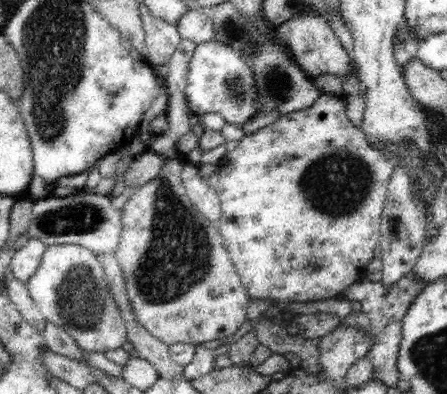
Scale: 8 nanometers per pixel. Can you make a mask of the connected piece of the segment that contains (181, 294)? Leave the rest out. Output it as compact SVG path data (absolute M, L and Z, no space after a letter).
M181 39L168 63L170 71L163 78L163 85L166 87L169 99L165 111L169 126L167 131L156 135L154 142L147 146L147 151L162 155L165 165L160 171L160 176L154 177L146 185L135 188L121 208L121 232L114 255L126 281L126 295L131 305L130 312L136 314L138 323L141 323L150 335L155 335L166 345L206 343L206 341L234 335L246 321L249 301L218 225L208 220L193 206L185 193L181 177L186 161L177 146L181 137L189 133L188 118L194 114L187 104L184 91L187 87L188 64L193 58L192 54L196 46L189 39Z

